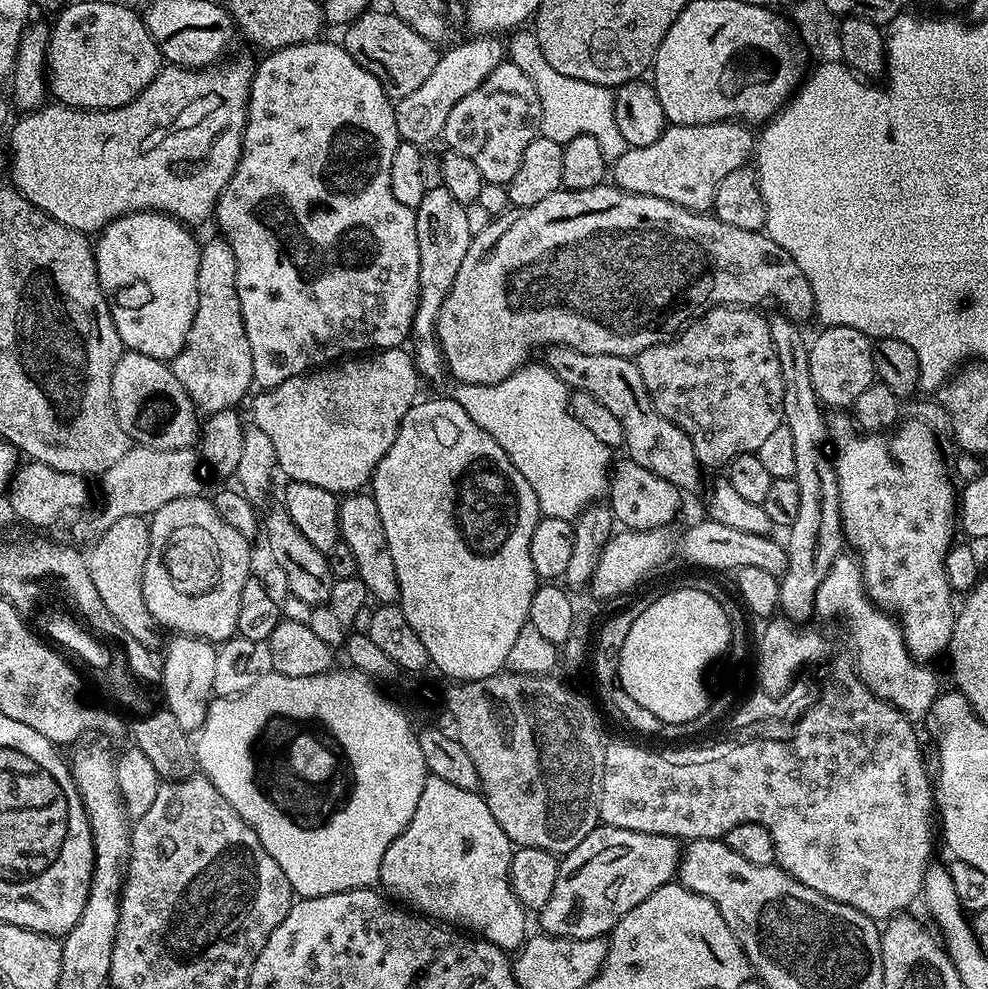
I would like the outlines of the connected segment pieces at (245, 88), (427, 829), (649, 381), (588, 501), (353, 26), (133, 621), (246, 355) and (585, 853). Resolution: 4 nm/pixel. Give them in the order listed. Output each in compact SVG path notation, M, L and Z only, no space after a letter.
M240 56L237 60L225 59L210 68L177 68L175 66L161 67L160 73L126 106L117 108L72 108L59 102L45 103L43 108L28 110L18 121L10 134L12 150L12 178L16 191L20 192L38 210L42 210L50 218L62 222L66 227L73 228L85 234L99 233L110 222L127 212L163 212L176 217L181 224L193 226L211 217L216 210L216 203L222 190L230 182L234 170L240 161L240 151L244 148L244 127L248 121L248 99L252 89L254 75L253 61Z
M429 775L422 786L422 798L418 798L414 818L410 818L406 830L402 830L402 834L390 842L382 858L378 884L393 901L437 922L459 926L512 954L530 932L529 913L512 889L510 862L513 851L512 840L506 838L502 826L494 822L494 814L490 814L490 806L483 795L470 790L458 790L458 786L450 786L450 782L442 782L442 778Z
M712 308L702 318L693 320L675 338L650 346L635 357L642 382L646 382L646 390L658 414L670 418L670 422L694 442L694 454L701 465L727 466L735 456L756 453L762 441L784 423L782 366L778 366L778 350L774 350L768 321L759 314L751 308Z
M529 363L497 384L457 383L455 387L458 406L506 450L518 474L530 482L544 516L575 521L584 509L605 499L613 449L598 442L574 418L564 383L543 363Z
M367 10L348 24L346 31L348 33L342 37L344 49L352 55L354 62L358 62L358 66L370 70L370 74L382 82L382 90L386 90L394 102L418 90L440 61L441 49L422 38L422 34L410 30L410 26L406 26L406 22L402 22L402 18L395 16L391 10Z
M143 516L124 517L105 532L99 533L98 541L86 552L91 581L102 598L103 605L114 614L115 621L130 638L151 650L161 647L161 633L155 618L146 610L146 598L142 598L142 578L146 570L146 558L150 554L149 521Z
M223 238L212 240L201 247L198 262L198 310L194 314L190 334L186 334L184 348L170 361L170 367L178 382L182 382L186 394L190 394L197 409L204 414L236 408L239 400L249 395L248 387L253 387L254 362L250 354L250 338L246 338L246 326L242 322L242 306L238 302L234 250L230 250L228 241Z
M601 823L574 850L563 853L558 863L558 878L554 878L554 891L550 894L550 902L539 909L541 933L562 938L598 938L607 937L612 927L627 912L634 910L638 902L650 898L654 890L669 883L677 875L682 855L681 841L675 836L662 834L642 834L638 830L622 830L618 826Z

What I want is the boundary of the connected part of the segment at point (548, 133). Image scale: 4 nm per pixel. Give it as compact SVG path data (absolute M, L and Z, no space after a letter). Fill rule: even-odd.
M520 30L513 33L510 38L506 46L509 61L525 71L526 76L535 82L535 89L538 90L539 101L542 104L541 135L562 145L568 144L578 136L590 136L597 139L602 156L610 164L615 163L629 148L614 120L615 93L601 84L582 82L581 79L568 78L564 74L559 74L558 70L550 66L543 57L533 31Z

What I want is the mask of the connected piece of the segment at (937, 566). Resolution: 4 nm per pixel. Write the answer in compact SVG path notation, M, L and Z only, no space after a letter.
M847 415L837 416L840 417L836 421L831 421L830 436L834 444L836 440L834 465L840 487L840 521L847 547L852 547L851 551L858 557L869 600L895 617L914 659L932 662L928 660L947 653L958 611L954 600L952 604L954 593L944 565L944 555L954 543L952 535L958 532L958 492L955 487L952 489L953 477L944 476L940 444L922 421L905 419L887 440L884 434L861 434Z

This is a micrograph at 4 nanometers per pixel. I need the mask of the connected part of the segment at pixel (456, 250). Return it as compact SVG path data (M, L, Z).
M444 187L424 193L422 202L415 208L416 233L418 234L418 306L414 310L414 322L410 333L410 351L416 362L416 371L425 381L445 379L446 365L440 343L436 341L438 310L458 278L458 270L470 250L474 230L466 219L468 209L450 190Z

